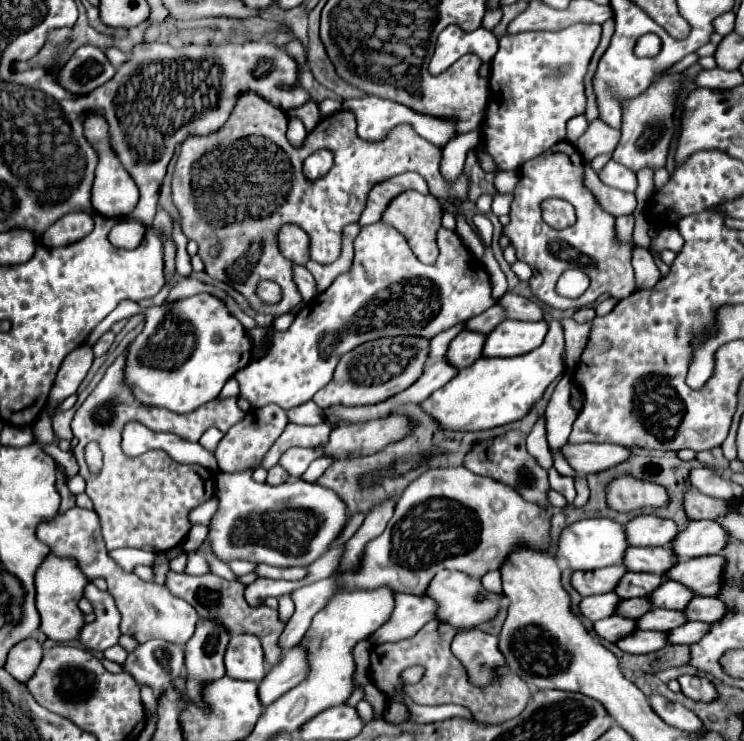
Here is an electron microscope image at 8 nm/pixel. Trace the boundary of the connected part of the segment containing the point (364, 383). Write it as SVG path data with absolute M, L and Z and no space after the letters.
M388 337L368 341L342 355L332 381L314 395L314 403L322 409L330 405L372 405L410 387L420 375L428 355L428 339L422 337Z

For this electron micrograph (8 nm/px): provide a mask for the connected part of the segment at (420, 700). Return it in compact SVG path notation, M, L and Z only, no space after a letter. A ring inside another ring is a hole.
M432 619L426 623L414 637L402 639L398 643L382 643L376 645L370 651L370 679L378 689L382 689L388 697L388 701L406 705L406 699L410 699L416 705L442 705L442 703L456 703L467 707L476 721L486 721L486 723L502 723L504 719L514 719L520 711L524 711L530 691L528 685L518 679L518 675L512 675L508 669L500 671L500 681L494 687L478 689L468 683L466 669L462 663L452 655L450 643L456 635L456 629ZM420 665L424 667L424 675L418 683L404 683L402 681L402 671L408 667Z

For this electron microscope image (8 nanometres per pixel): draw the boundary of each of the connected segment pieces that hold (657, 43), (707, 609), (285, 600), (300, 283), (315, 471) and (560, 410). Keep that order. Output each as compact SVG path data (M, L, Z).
M654 33L642 35L642 37L636 41L636 47L634 47L634 53L636 53L638 57L656 57L660 51L662 51L662 41L660 41L660 37L654 35Z
M694 597L690 601L690 607L684 609L688 621L702 621L702 623L714 623L720 617L724 617L726 607L720 599L714 597Z
M280 595L278 597L278 613L282 621L288 621L294 613L294 601L290 599L290 595Z
M294 265L292 273L294 273L294 283L296 283L300 295L304 297L304 301L310 301L316 295L316 283L314 283L312 273L302 265Z
M323 456L315 461L313 461L306 472L301 476L304 481L316 482L319 477L325 472L325 470L334 463L335 460L328 456Z
M564 375L558 381L558 385L556 385L554 393L552 393L552 399L548 403L548 409L546 409L546 431L548 431L548 447L550 447L550 453L552 453L552 459L554 459L554 467L558 469L560 475L574 477L576 473L570 469L564 455L560 453L560 449L568 443L572 423L574 423L574 419L578 415L568 405L570 383L572 383L570 375Z

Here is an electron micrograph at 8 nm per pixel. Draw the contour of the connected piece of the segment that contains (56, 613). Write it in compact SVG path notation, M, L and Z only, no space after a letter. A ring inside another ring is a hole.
M50 553L36 571L36 607L40 613L40 631L46 633L52 641L74 641L84 625L82 613L78 609L78 601L84 595L88 579L82 575L76 559L60 559L58 555Z

